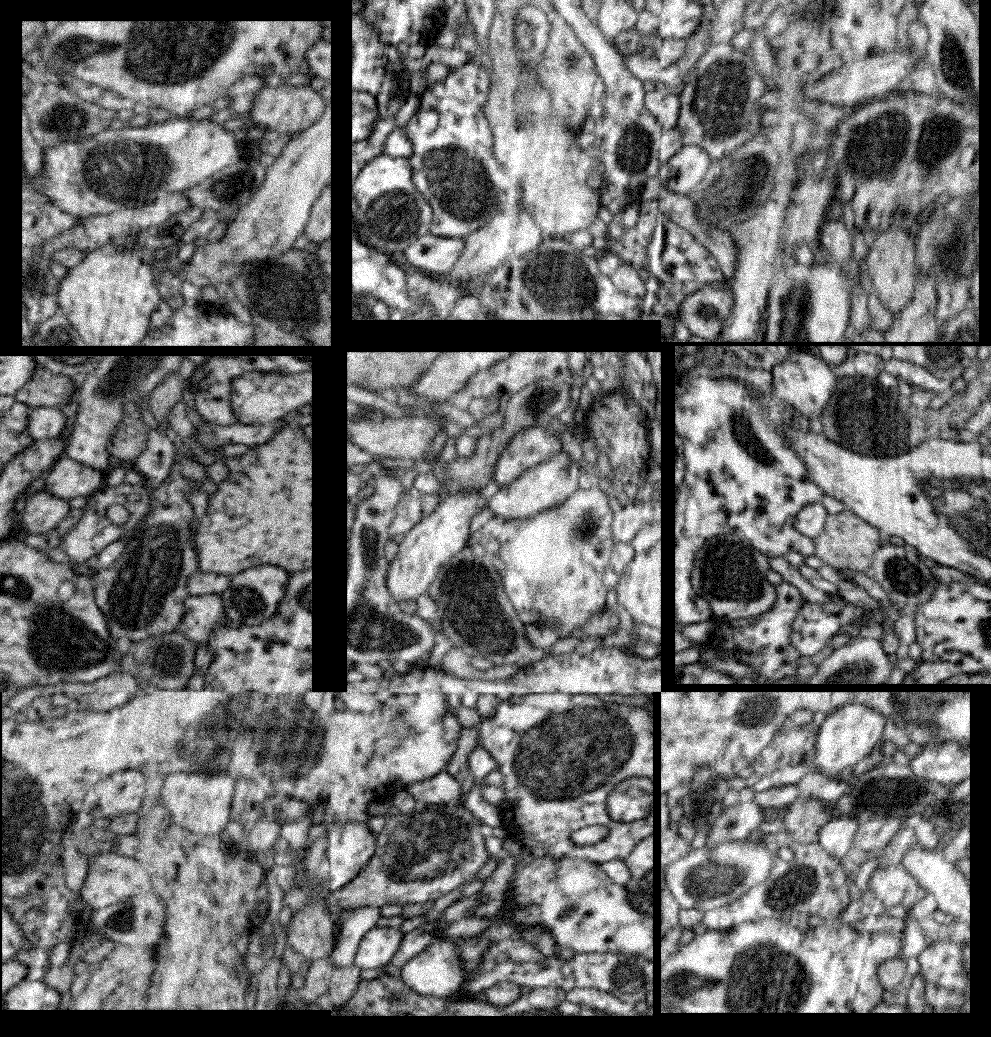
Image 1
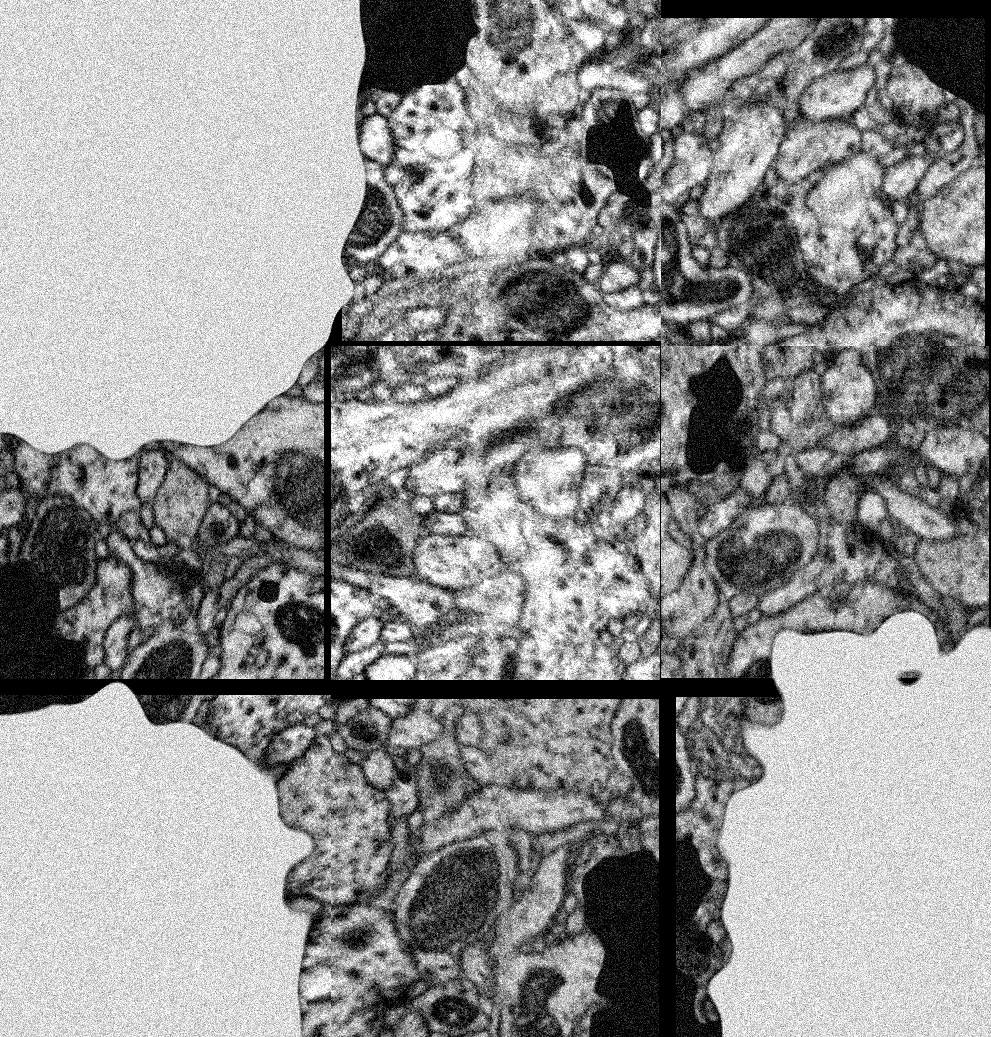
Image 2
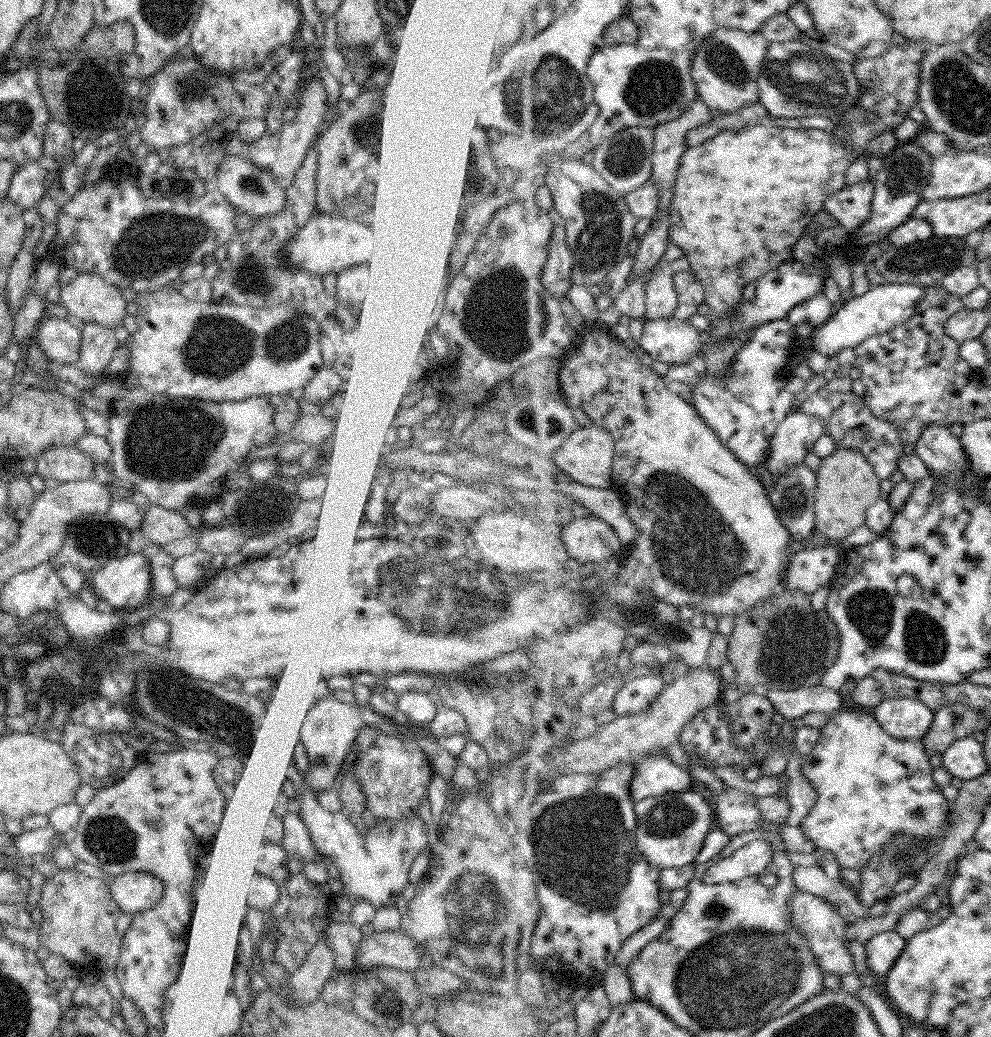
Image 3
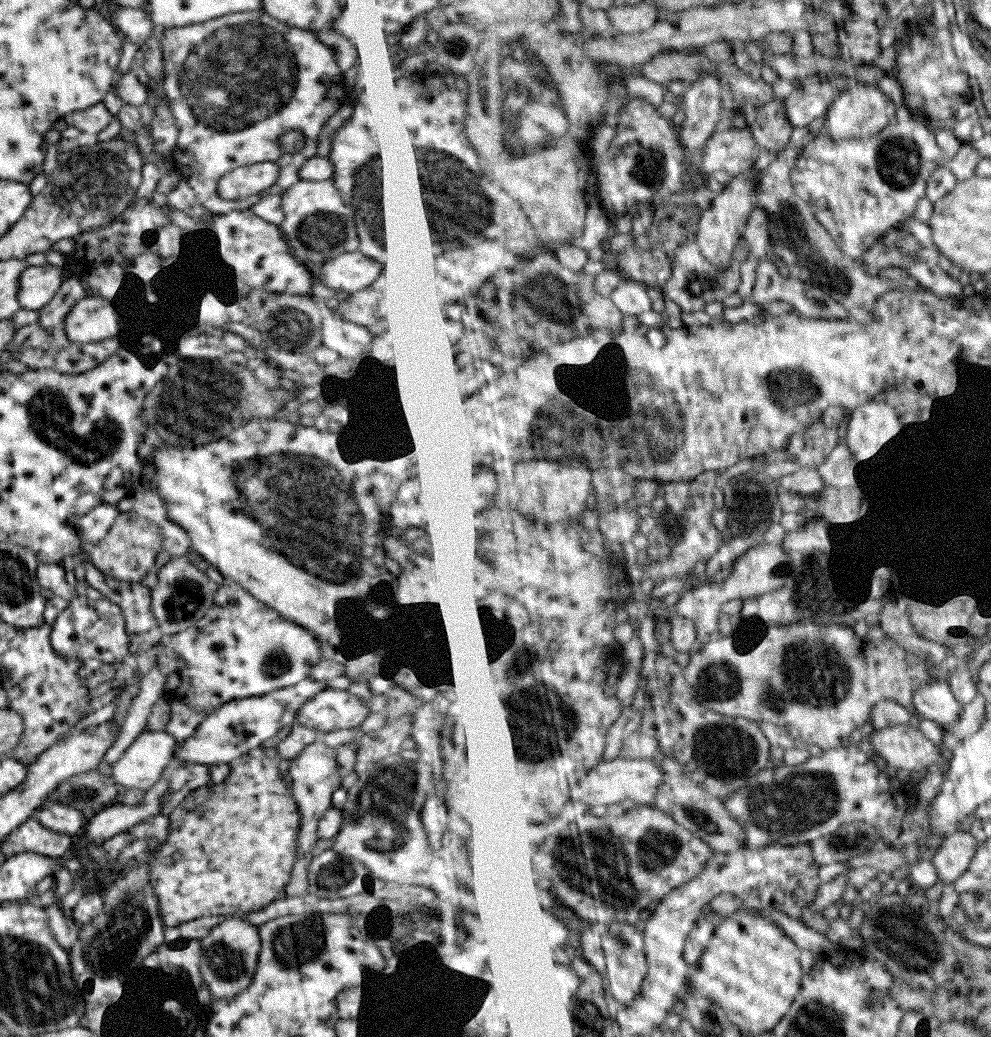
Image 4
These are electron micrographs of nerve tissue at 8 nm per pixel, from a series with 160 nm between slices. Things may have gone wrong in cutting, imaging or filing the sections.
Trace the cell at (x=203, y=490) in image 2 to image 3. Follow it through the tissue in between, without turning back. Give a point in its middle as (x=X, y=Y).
(x=845, y=486)

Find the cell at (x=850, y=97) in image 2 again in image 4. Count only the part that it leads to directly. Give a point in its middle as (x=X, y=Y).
(x=804, y=106)

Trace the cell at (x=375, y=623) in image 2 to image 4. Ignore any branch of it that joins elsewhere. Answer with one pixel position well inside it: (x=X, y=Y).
(x=231, y=731)

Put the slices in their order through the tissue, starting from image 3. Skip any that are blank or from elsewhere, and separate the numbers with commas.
3, 4, 1, 2

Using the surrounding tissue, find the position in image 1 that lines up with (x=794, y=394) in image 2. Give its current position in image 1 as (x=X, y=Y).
(x=788, y=729)

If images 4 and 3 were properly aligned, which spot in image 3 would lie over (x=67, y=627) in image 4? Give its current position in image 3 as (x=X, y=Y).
(x=889, y=422)

